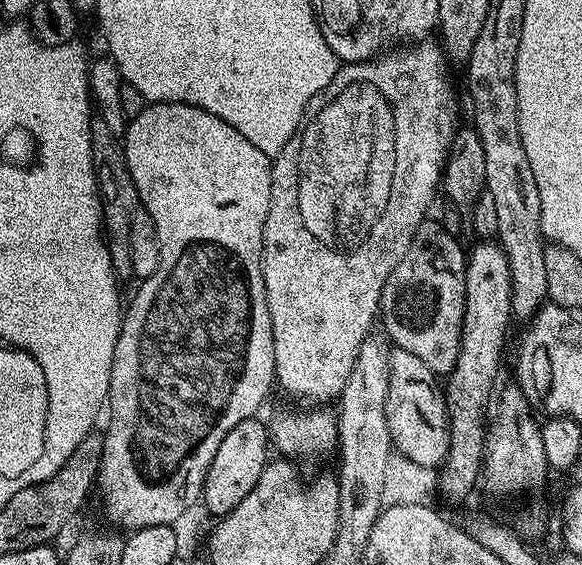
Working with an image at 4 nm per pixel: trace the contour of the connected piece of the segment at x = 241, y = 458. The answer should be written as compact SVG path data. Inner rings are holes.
M254 417L239 421L239 425L235 425L235 429L231 429L223 441L219 441L219 449L215 449L215 457L211 457L211 469L207 469L201 499L213 517L231 513L231 509L235 509L235 505L239 505L239 501L243 501L243 497L255 489L265 464L270 462L271 431L259 420Z

